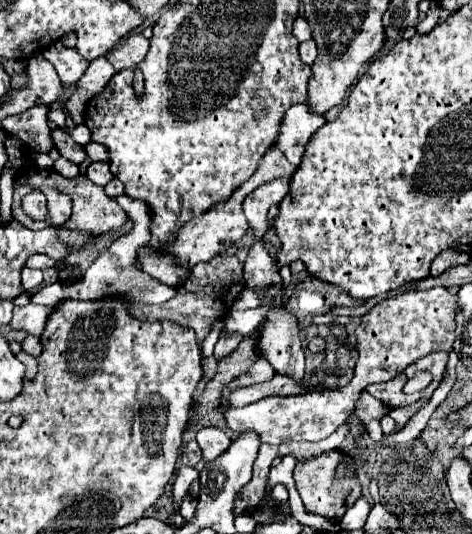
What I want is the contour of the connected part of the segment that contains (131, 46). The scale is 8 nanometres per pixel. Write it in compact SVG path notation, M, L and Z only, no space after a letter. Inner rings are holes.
M134 32L128 38L124 38L106 58L116 70L126 70L136 68L140 60L146 56L146 52L148 52L148 40L140 32Z

